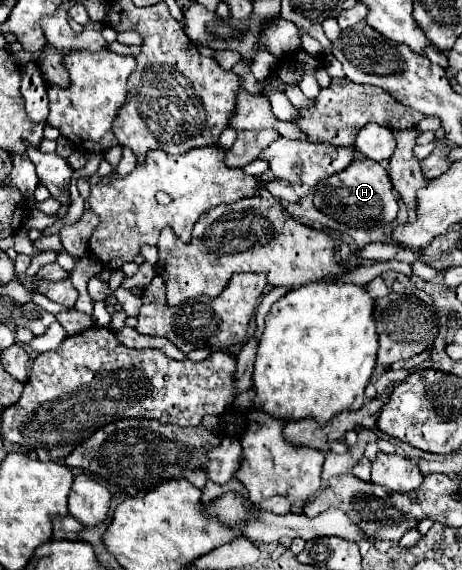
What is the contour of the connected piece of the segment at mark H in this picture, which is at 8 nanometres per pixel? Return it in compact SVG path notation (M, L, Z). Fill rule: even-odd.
M357 159L353 165L335 173L333 177L315 185L313 205L325 213L327 217L355 229L369 229L369 227L383 227L389 225L397 217L397 197L393 191L393 183L387 171L369 159Z

